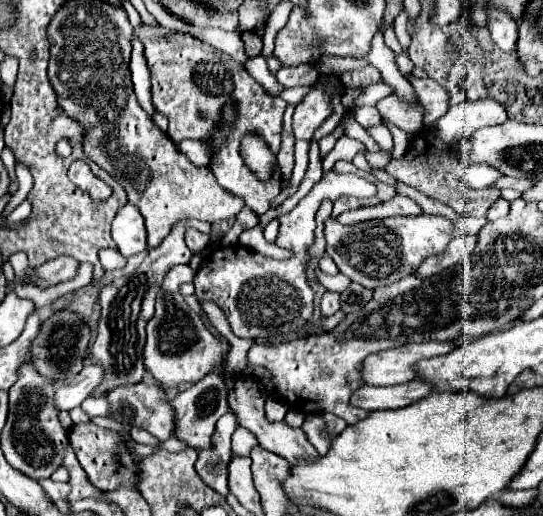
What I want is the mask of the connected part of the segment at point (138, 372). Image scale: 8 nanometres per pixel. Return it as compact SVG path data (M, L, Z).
M180 221L172 227L172 233L156 247L150 249L150 255L142 261L142 265L134 271L134 275L118 277L108 285L100 287L100 303L102 303L102 317L98 323L98 337L92 347L92 361L102 361L106 369L106 381L92 393L92 395L104 395L106 389L112 389L114 385L126 385L126 383L138 383L144 377L144 365L142 365L142 349L146 341L144 327L154 317L154 299L160 289L162 277L166 269L178 264L188 264L190 251L184 243L184 235L188 229L198 229L202 233L210 233L210 223L204 221Z

